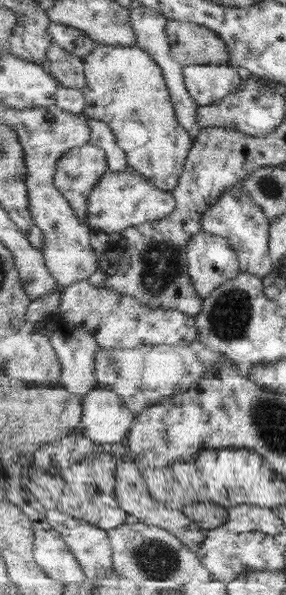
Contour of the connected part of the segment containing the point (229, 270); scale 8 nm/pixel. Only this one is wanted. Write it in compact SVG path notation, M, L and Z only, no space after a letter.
M203 231L190 239L188 263L191 279L204 300L242 272L238 253L229 240Z

